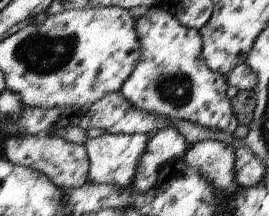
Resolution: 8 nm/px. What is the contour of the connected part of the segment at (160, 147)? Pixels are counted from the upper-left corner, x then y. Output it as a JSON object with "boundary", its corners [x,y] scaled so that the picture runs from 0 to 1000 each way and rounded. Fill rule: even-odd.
{"boundary":[[[610,588],[554,620],[532,722],[506,773],[494,870],[524,894],[558,880],[610,759],[677,741],[699,681],[677,620],[647,588]]]}

